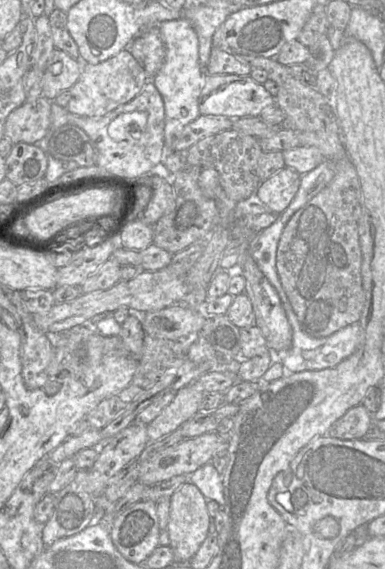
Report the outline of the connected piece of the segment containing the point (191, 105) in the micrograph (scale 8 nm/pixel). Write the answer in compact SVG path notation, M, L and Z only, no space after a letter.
M180 18L156 24L165 44L166 56L159 72L149 81L155 85L162 96L165 107L164 141L165 154L174 152L174 142L184 127L198 118L199 96L205 84L205 69L199 63L199 42L189 20Z

